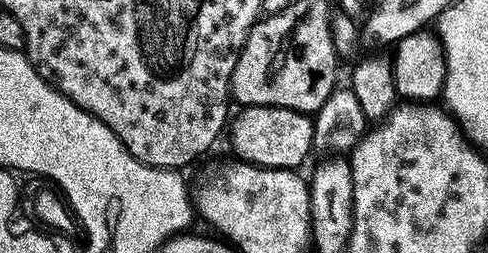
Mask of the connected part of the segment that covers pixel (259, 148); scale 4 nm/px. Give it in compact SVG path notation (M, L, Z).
M245 107L241 114L234 116L231 121L233 133L233 149L238 153L242 162L258 165L261 169L291 169L300 170L301 164L308 159L309 153L314 152L312 116L272 109L271 107Z

